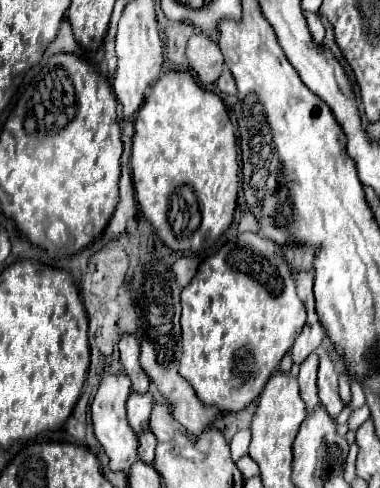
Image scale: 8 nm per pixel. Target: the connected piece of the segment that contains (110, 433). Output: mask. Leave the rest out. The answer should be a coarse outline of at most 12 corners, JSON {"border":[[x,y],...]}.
{"border":[[106,376],[92,402],[92,424],[112,472],[138,460],[126,422],[130,380]]}

